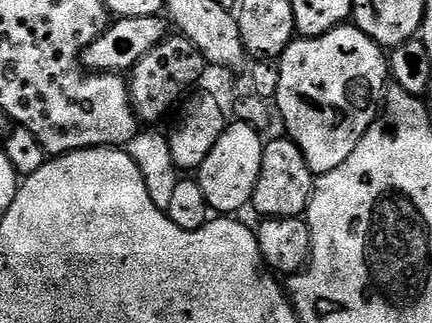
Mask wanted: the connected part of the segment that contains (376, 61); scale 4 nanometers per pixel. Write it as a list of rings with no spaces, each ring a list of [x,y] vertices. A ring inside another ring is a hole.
[[[352,23],[338,25],[318,37],[295,39],[279,59],[279,91],[275,98],[275,109],[285,120],[284,132],[303,151],[307,167],[315,175],[330,173],[339,167],[359,147],[365,133],[379,116],[379,106],[386,100],[385,81],[390,80],[387,53],[376,41]]]

